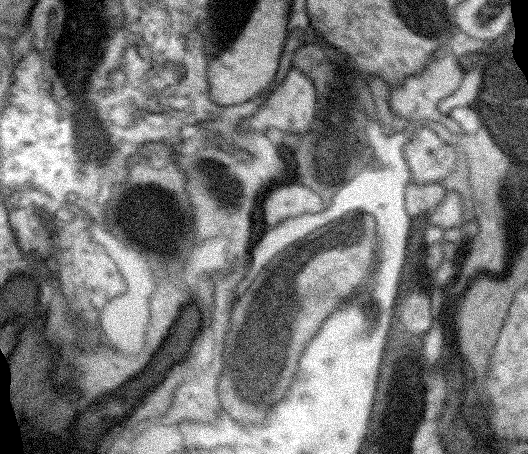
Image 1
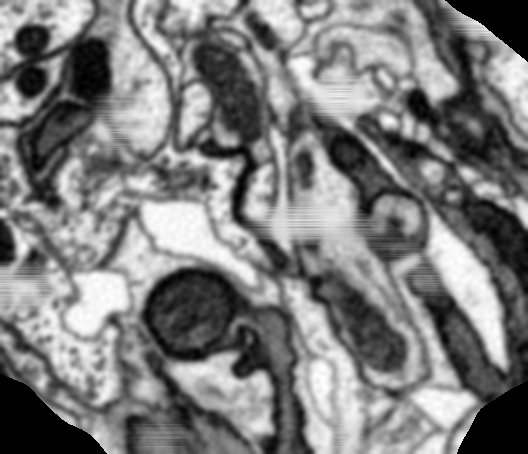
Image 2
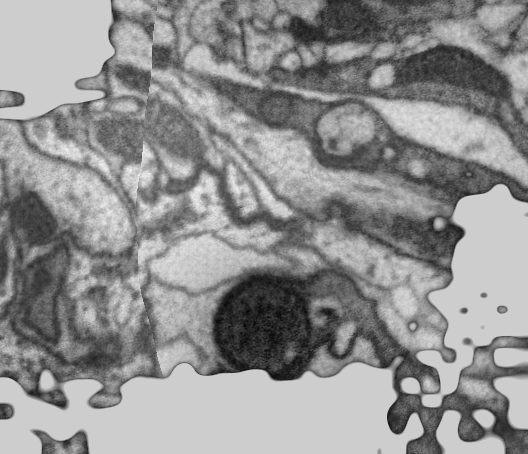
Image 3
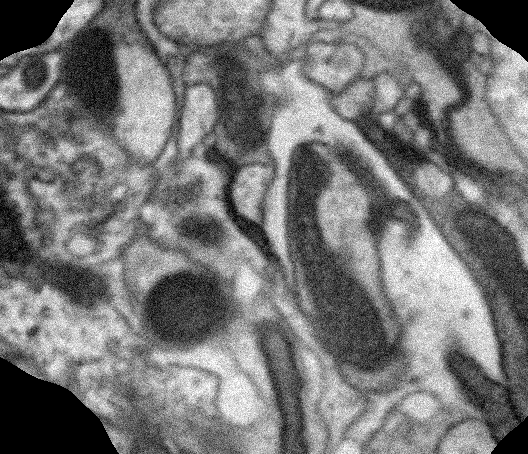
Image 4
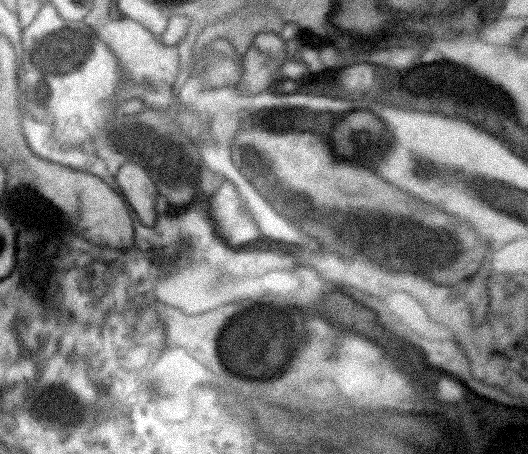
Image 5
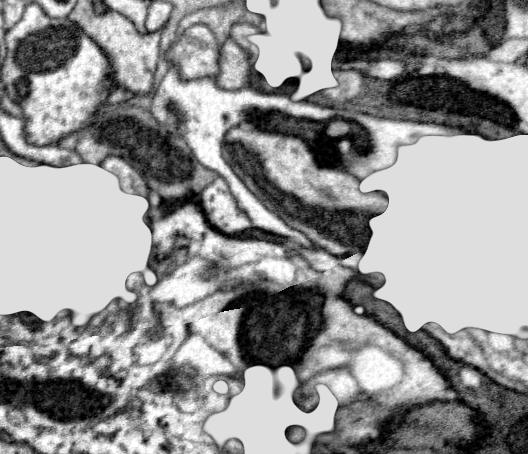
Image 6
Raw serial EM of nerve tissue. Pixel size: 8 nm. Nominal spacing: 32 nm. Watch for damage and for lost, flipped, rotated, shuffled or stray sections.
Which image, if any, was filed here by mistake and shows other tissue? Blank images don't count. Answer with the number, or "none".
none

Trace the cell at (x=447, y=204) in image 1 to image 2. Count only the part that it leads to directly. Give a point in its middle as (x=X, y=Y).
(x=384, y=79)

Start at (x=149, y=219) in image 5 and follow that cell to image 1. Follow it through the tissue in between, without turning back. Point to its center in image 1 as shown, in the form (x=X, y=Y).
(x=287, y=111)

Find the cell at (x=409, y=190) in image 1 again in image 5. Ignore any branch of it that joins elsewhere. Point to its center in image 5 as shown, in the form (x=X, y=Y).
(x=258, y=72)

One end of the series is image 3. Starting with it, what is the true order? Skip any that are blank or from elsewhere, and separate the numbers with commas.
3, 2, 5, 6, 4, 1

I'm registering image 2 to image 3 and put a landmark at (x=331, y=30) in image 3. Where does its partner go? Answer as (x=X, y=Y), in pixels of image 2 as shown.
(x=446, y=124)

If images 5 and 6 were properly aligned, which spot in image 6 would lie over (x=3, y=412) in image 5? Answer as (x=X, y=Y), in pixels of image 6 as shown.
(x=12, y=404)

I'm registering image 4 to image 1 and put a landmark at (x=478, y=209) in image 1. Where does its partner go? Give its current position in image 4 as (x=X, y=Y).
(x=407, y=72)

